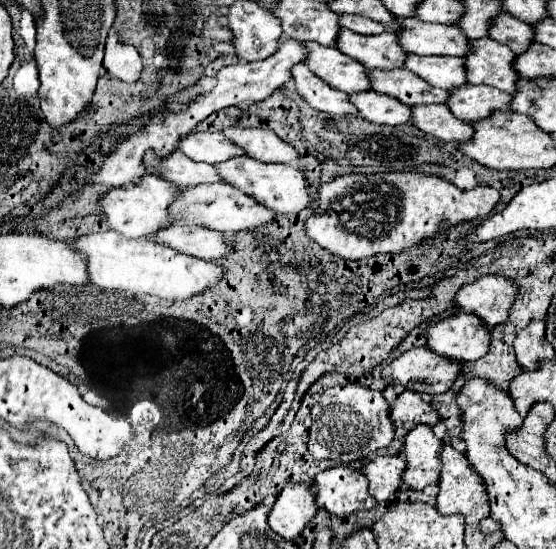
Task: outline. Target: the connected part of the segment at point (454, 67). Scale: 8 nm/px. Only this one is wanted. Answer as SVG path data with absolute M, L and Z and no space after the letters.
M406 55L406 69L418 73L424 81L440 89L452 89L466 83L462 57L434 57L434 55Z

